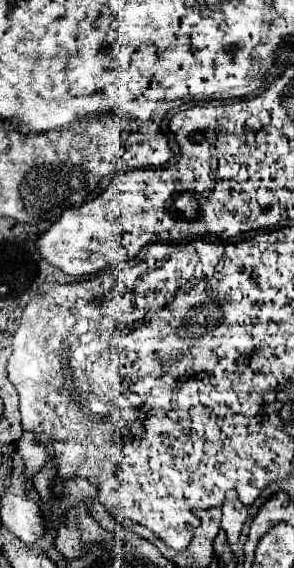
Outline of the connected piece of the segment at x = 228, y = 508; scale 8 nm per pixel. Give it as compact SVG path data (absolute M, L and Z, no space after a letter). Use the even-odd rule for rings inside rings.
M230 491L222 505L222 529L226 531L230 545L238 543L240 529L242 529L242 523L246 517L248 517L248 507L244 503L240 503L240 499L236 497L234 491Z

